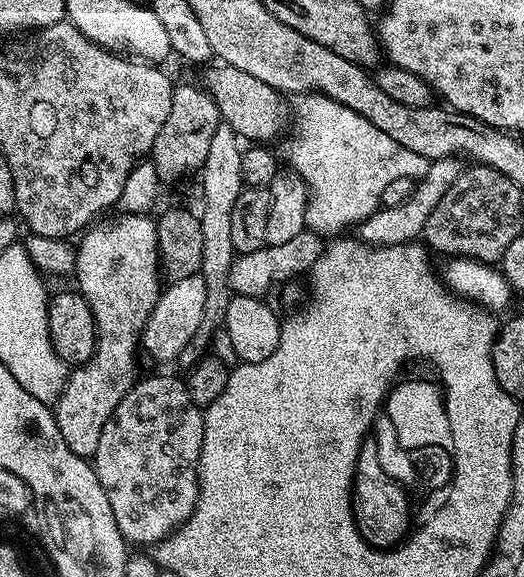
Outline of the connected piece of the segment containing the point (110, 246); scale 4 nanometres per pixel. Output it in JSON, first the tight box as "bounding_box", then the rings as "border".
{"bounding_box":[55,213,163,459],"border":[[[121,213],[118,216],[118,219],[102,218],[94,222],[80,236],[81,244],[77,243],[75,247],[75,287],[87,301],[87,305],[91,305],[97,330],[97,351],[82,366],[70,370],[69,377],[65,380],[65,388],[57,398],[55,414],[59,433],[63,433],[63,441],[67,441],[67,449],[84,459],[89,459],[95,449],[99,449],[99,433],[103,425],[107,425],[107,417],[111,417],[115,405],[119,405],[122,397],[133,387],[138,374],[133,358],[139,355],[141,330],[144,329],[147,317],[155,309],[157,298],[163,290],[157,258],[156,222],[152,218],[148,219],[150,216],[145,213]]]}

